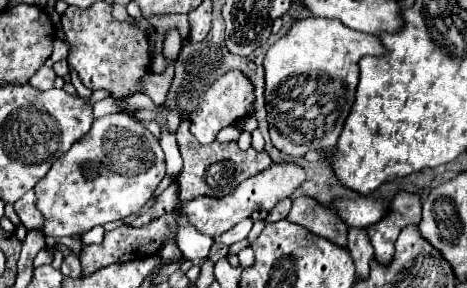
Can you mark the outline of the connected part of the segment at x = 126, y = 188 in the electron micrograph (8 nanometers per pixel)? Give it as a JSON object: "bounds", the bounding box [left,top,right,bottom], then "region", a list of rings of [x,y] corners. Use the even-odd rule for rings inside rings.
{"bounds":[34,112,166,238],"region":[[[124,112],[98,118],[34,186],[36,208],[46,220],[44,234],[52,238],[78,236],[98,224],[122,220],[152,198],[164,176],[166,164],[160,142],[138,120]]]}

